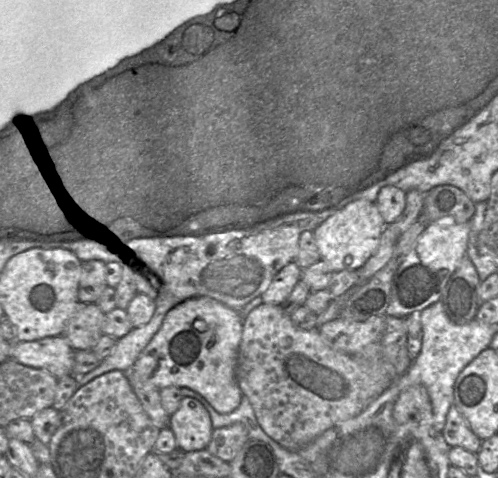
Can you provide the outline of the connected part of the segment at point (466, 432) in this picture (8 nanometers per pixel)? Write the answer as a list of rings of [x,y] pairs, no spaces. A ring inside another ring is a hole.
[[[455,404],[448,411],[442,434],[451,448],[459,446],[477,454],[482,445],[482,440],[470,429]]]

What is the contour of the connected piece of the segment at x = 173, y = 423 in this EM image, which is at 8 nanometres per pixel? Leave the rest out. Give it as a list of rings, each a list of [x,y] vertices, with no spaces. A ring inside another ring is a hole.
[[[188,396],[182,398],[177,411],[170,415],[168,428],[174,433],[177,448],[185,453],[206,449],[213,430],[206,408]]]

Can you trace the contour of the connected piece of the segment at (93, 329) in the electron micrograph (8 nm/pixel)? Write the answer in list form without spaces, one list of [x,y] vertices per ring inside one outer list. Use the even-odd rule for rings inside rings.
[[[78,299],[76,312],[64,332],[64,337],[74,350],[91,350],[96,345],[102,335],[104,315],[105,313],[102,312],[96,303],[80,303]]]

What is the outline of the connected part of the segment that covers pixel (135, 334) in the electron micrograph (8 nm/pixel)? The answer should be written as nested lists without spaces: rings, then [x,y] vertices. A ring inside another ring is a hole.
[[[328,208],[323,209],[319,211],[309,211],[309,210],[301,210],[296,211],[290,214],[286,214],[259,224],[256,224],[254,226],[246,227],[246,228],[227,228],[227,229],[220,229],[215,231],[206,232],[203,234],[191,234],[191,235],[175,235],[175,236],[153,236],[153,235],[145,235],[141,237],[112,237],[109,239],[82,239],[74,242],[68,242],[68,243],[48,243],[48,245],[41,245],[41,246],[52,246],[52,250],[54,249],[62,249],[70,252],[73,254],[81,263],[88,262],[88,261],[101,261],[103,263],[115,263],[115,264],[126,264],[128,262],[129,255],[138,248],[141,247],[149,247],[152,248],[156,254],[158,255],[158,258],[161,261],[162,267],[164,269],[164,282],[162,283],[162,286],[160,288],[160,291],[155,298],[156,303],[156,309],[155,312],[151,318],[151,320],[140,327],[133,327],[132,330],[130,330],[129,333],[127,333],[125,336],[121,337],[120,339],[117,339],[115,347],[113,351],[101,361],[101,364],[96,367],[95,369],[91,370],[88,373],[85,373],[82,376],[75,376],[76,380],[78,382],[78,388],[81,386],[87,384],[94,378],[110,372],[112,370],[119,370],[119,371],[127,371],[129,370],[136,360],[138,359],[140,353],[144,350],[144,348],[148,345],[148,343],[151,341],[151,339],[154,337],[154,335],[158,332],[160,329],[163,320],[169,310],[171,310],[173,307],[175,307],[177,304],[181,303],[182,301],[192,298],[192,297],[200,297],[200,296],[208,296],[211,298],[214,298],[218,300],[219,302],[225,304],[226,306],[233,308],[235,310],[241,310],[243,307],[245,307],[251,300],[253,300],[256,297],[261,296],[269,287],[270,283],[272,282],[273,278],[277,275],[277,273],[288,263],[291,261],[295,261],[298,252],[299,252],[299,240],[300,236],[305,231],[314,231],[323,221],[325,221],[329,216],[334,214],[334,208]]]

